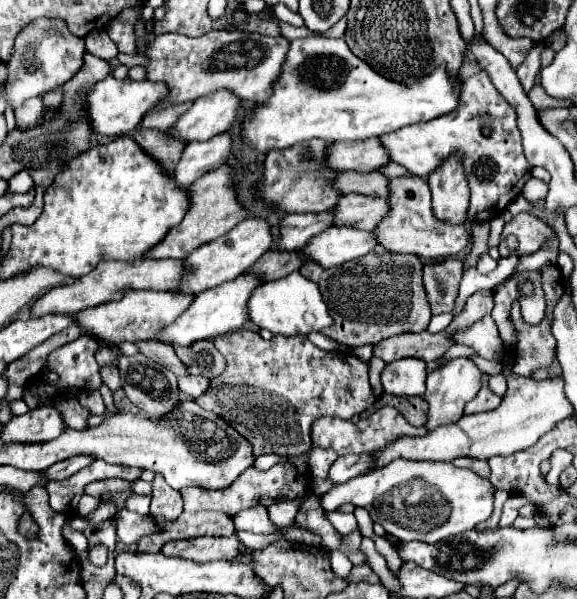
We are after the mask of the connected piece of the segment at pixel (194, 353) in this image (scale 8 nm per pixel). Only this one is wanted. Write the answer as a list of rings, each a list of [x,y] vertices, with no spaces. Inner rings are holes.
[[[201,340],[187,348],[175,348],[175,352],[187,366],[189,374],[193,374],[193,376],[205,376],[205,378],[213,380],[213,378],[221,376],[225,370],[225,358],[213,346],[211,340]]]

